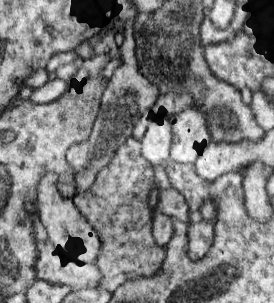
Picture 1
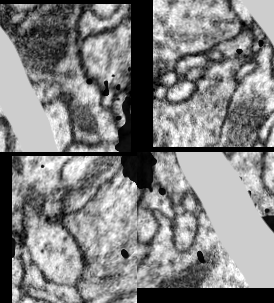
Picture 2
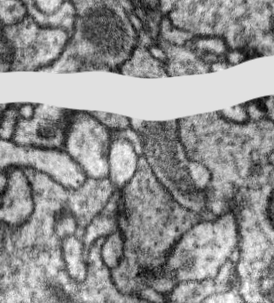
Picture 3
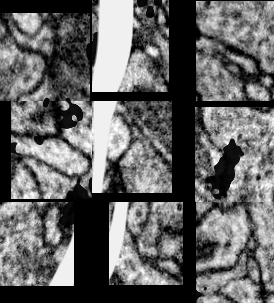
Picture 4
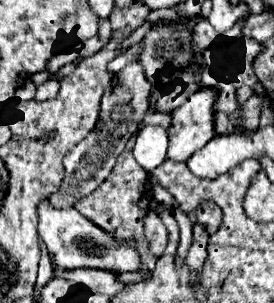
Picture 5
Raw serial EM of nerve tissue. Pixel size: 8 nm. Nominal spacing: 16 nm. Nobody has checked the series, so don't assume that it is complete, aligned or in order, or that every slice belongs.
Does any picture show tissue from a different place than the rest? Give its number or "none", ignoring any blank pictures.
none

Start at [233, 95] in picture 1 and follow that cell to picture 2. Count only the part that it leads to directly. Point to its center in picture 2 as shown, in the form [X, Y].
[44, 50]

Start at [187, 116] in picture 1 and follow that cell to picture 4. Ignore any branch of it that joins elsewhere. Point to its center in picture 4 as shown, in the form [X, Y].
[82, 127]

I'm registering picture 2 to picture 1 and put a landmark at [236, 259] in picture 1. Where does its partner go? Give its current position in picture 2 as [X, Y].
[215, 248]

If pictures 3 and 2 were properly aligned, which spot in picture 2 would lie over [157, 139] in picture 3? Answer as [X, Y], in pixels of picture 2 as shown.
[246, 120]

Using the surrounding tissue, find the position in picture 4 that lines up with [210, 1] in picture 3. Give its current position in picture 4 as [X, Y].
[244, 19]

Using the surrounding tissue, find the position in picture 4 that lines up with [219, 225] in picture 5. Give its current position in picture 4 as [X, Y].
[35, 206]

